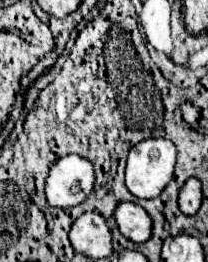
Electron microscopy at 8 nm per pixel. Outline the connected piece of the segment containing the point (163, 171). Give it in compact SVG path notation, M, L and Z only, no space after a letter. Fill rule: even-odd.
M165 138L135 144L127 156L125 184L137 198L157 198L169 184L175 166L175 146Z

